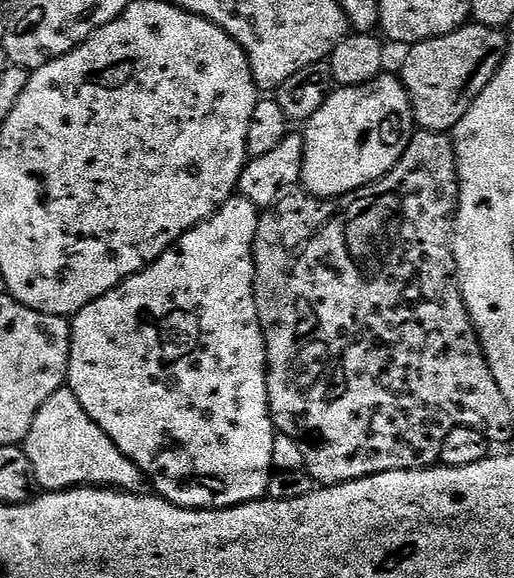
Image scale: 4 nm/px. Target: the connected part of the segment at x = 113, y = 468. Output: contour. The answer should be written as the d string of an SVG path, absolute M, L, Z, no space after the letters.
M69 389L52 393L40 408L24 450L28 461L32 461L35 484L41 490L43 487L46 491L62 491L65 487L84 483L106 483L102 485L130 493L144 483L144 476L136 464L91 421Z

